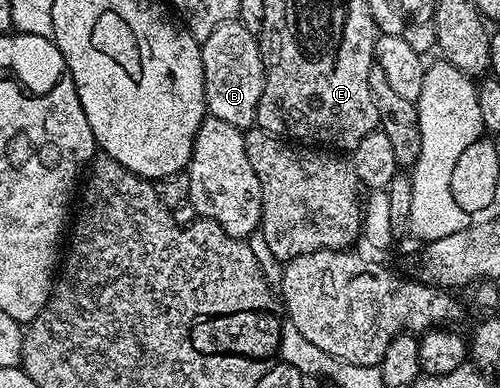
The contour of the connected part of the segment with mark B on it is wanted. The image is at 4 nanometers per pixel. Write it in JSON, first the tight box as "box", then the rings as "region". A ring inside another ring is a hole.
{"box":[201,20,267,132],"region":[[[237,20],[226,22],[213,28],[213,32],[201,44],[201,49],[208,115],[225,120],[225,124],[233,124],[233,128],[244,132],[252,129],[255,126],[257,104],[267,83],[258,37]]]}

